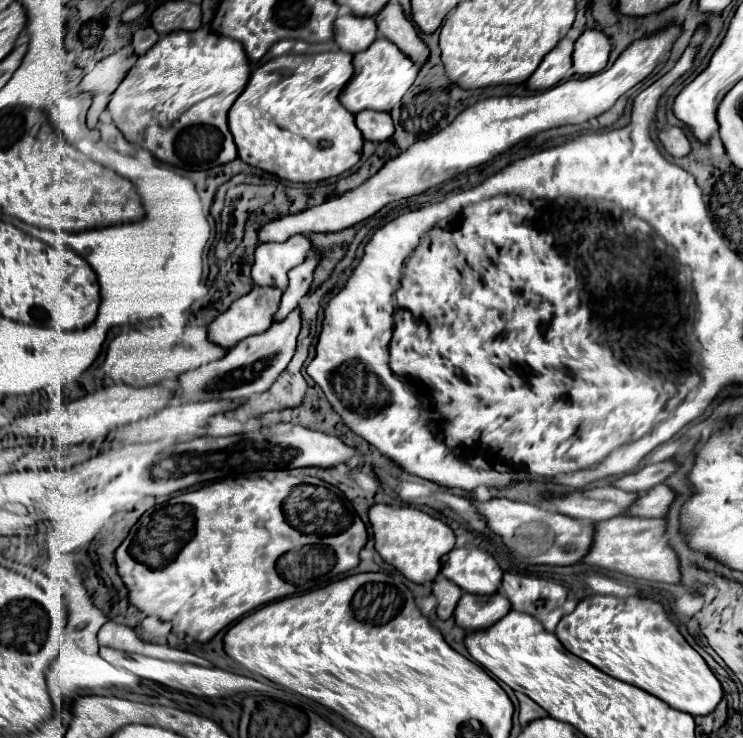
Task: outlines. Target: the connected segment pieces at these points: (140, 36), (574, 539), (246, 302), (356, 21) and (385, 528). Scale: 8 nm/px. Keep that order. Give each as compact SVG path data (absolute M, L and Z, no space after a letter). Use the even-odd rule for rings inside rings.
M142 28L142 30L136 30L134 32L134 38L132 38L132 48L136 54L146 54L156 42L158 42L158 34L154 28Z
M494 498L488 502L472 500L472 504L486 518L488 526L496 534L502 536L502 540L510 548L510 552L528 554L528 564L552 564L552 566L578 564L588 554L592 540L594 540L594 524L580 522L566 514L544 510L540 506L512 502L506 498ZM532 536L534 536L534 542L532 542ZM532 544L534 544L534 548L532 548Z
M252 288L246 296L232 302L232 306L224 314L220 314L218 318L214 318L214 322L210 322L208 340L212 340L214 344L220 344L222 348L232 348L240 340L244 340L252 334L266 332L266 328L272 326L272 318L278 310L280 296L282 296L282 290L278 290L278 288Z
M352 14L338 16L334 30L336 30L334 42L340 46L340 50L350 54L356 54L368 48L378 36L374 18L358 18Z
M372 504L368 510L368 520L374 532L376 552L386 564L394 566L416 584L432 582L440 572L440 558L454 548L454 532L450 526L412 506Z

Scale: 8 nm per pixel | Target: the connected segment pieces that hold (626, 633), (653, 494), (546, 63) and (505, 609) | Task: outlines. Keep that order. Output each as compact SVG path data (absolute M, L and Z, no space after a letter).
M592 594L592 596L586 596L584 600L580 600L580 604L576 606L576 610L560 620L560 624L556 626L554 634L558 636L558 640L564 644L564 648L566 648L568 652L576 654L578 658L584 658L586 662L590 662L590 664L594 664L594 666L598 666L600 670L604 670L604 672L610 674L612 678L618 678L618 680L622 680L622 682L628 682L628 684L632 684L632 686L638 686L638 688L642 688L642 690L646 690L646 692L658 696L660 700L668 702L672 708L680 710L680 712L688 712L688 714L692 714L692 716L710 714L710 712L718 706L718 702L722 700L722 684L718 682L718 678L714 676L714 672L708 668L708 664L704 662L704 658L686 642L686 638L680 634L680 630L676 628L676 624L668 618L668 614L666 614L666 610L664 610L664 606L662 606L660 602L654 602L654 600L648 600L648 598L638 598L638 596L620 600L618 596L600 596L600 594Z
M660 484L660 486L654 486L652 490L644 492L630 506L630 510L626 514L642 516L642 518L662 518L668 514L668 508L674 502L674 498L676 498L676 492L670 486Z
M564 38L550 54L544 56L536 72L528 78L526 88L548 90L552 88L552 84L558 84L572 68L572 48L574 48L574 42L570 38Z
M462 594L460 604L456 606L454 620L464 630L480 630L496 624L502 616L510 612L508 598L502 594L492 596L476 596L476 594Z

